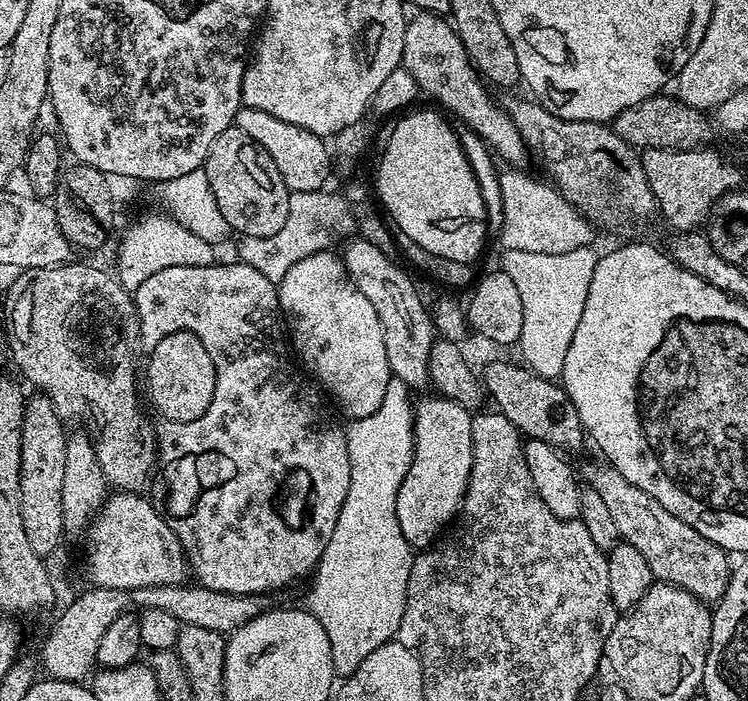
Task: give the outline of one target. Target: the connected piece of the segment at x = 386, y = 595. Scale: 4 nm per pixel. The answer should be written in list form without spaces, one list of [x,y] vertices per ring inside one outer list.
[[[393,378],[388,384],[386,398],[382,398],[382,406],[378,406],[378,410],[366,418],[351,421],[344,432],[350,458],[350,490],[346,490],[338,522],[334,522],[334,534],[330,534],[330,542],[326,542],[326,550],[322,550],[322,558],[311,573],[312,589],[308,592],[306,603],[307,611],[318,618],[318,622],[322,622],[326,638],[330,638],[332,670],[340,678],[347,678],[351,672],[358,670],[366,654],[378,650],[378,646],[395,637],[406,606],[406,590],[414,552],[398,526],[396,499],[402,478],[406,478],[406,470],[410,470],[414,446],[414,400],[408,396],[411,396],[408,387],[401,380]]]

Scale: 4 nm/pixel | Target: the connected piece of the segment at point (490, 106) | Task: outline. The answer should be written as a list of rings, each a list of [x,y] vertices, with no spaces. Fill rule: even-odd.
[[[420,10],[415,15],[404,26],[402,66],[410,74],[414,74],[417,89],[423,95],[425,92],[426,95],[433,96],[441,104],[441,109],[449,108],[470,131],[477,132],[493,149],[488,148],[497,157],[500,155],[505,160],[505,165],[513,169],[523,169],[524,163],[530,160],[530,153],[522,134],[518,134],[518,126],[514,126],[507,107],[499,108],[495,98],[488,93],[489,85],[473,66],[455,27],[445,17],[437,16],[434,12]]]

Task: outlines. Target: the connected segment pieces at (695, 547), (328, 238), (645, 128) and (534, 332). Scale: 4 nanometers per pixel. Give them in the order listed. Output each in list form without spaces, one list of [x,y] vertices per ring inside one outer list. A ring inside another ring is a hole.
[[[596,460],[579,465],[578,476],[587,487],[593,488],[601,496],[606,510],[610,510],[618,525],[621,541],[634,546],[646,558],[653,577],[659,583],[678,586],[705,602],[720,600],[730,575],[729,553],[714,542],[702,538],[702,534],[682,522],[682,518],[670,514],[670,510],[650,498],[646,490],[638,490],[638,486],[626,482],[626,478],[618,474],[613,464]]]
[[[323,188],[318,191],[291,192],[286,223],[282,229],[268,236],[240,236],[237,259],[243,264],[254,266],[266,278],[278,284],[291,266],[298,262],[296,252],[310,255],[327,251],[332,246],[332,236],[352,230],[355,225],[353,211],[347,199],[341,193],[328,191]]]
[[[668,94],[651,96],[650,98],[646,98],[646,102],[638,102],[638,106],[630,106],[626,110],[622,110],[622,114],[618,114],[615,120],[611,121],[610,127],[612,131],[618,134],[618,138],[622,138],[622,142],[626,142],[630,147],[637,150],[665,148],[666,150],[688,152],[692,148],[703,148],[711,145],[713,143],[712,139],[718,136],[718,129],[715,123],[709,117],[707,120],[704,117],[707,115],[701,109],[686,106],[679,98],[669,96]]]
[[[578,247],[564,254],[539,254],[523,250],[501,251],[501,271],[514,284],[522,301],[522,330],[517,347],[523,363],[548,379],[559,379],[564,372],[566,350],[582,318],[586,296],[599,253],[593,247]]]

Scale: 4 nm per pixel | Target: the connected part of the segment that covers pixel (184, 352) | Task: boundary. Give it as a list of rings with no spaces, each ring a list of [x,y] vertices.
[[[176,331],[164,335],[150,349],[148,356],[148,390],[155,408],[163,419],[190,422],[200,418],[213,401],[217,372],[214,360],[202,345],[202,340],[190,331]]]

